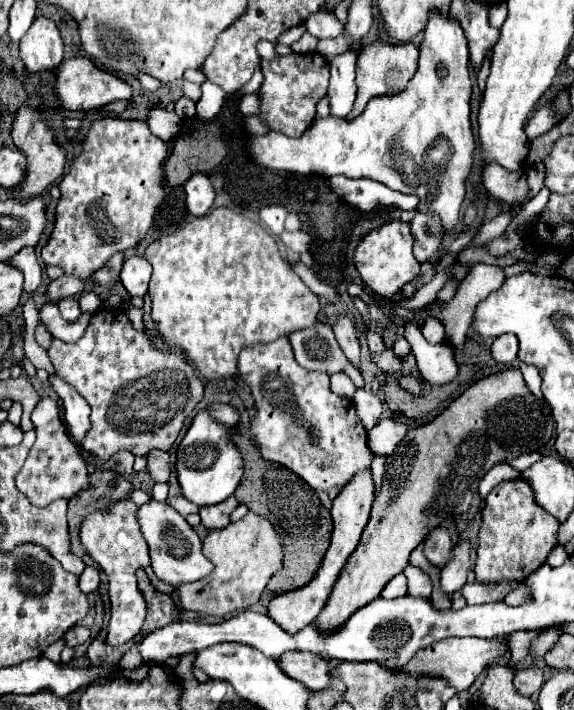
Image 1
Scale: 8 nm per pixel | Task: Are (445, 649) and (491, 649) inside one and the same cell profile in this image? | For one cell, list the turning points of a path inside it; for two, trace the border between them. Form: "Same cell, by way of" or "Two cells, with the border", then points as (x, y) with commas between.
Same cell, by way of (468, 654)

